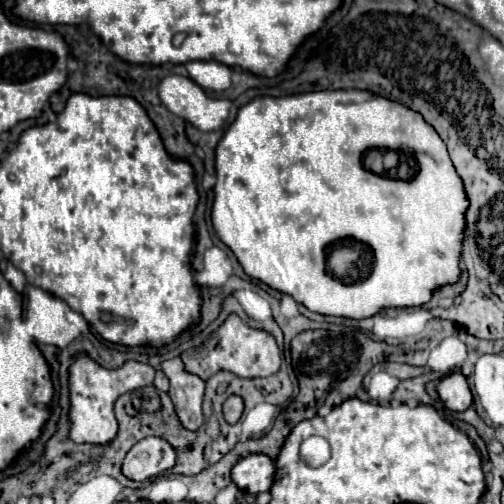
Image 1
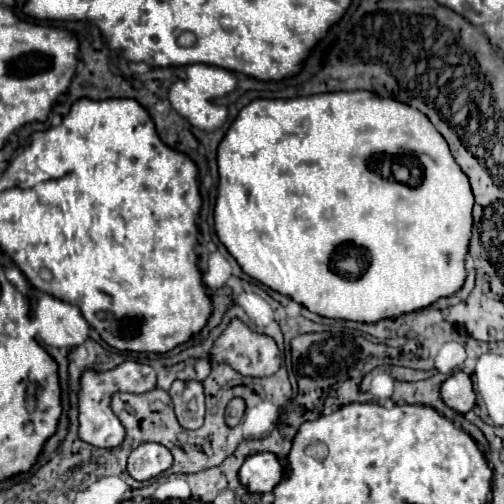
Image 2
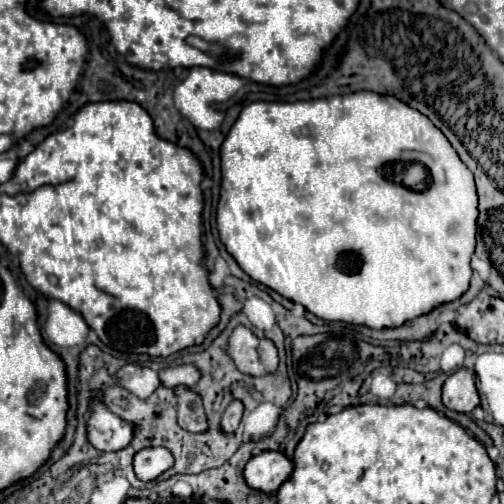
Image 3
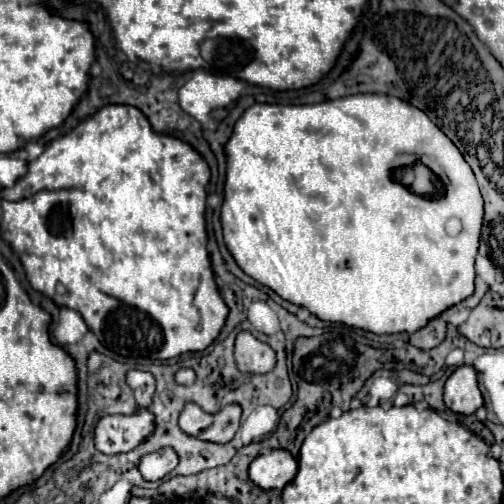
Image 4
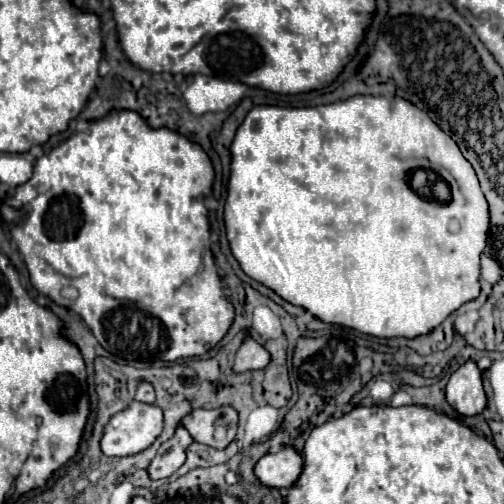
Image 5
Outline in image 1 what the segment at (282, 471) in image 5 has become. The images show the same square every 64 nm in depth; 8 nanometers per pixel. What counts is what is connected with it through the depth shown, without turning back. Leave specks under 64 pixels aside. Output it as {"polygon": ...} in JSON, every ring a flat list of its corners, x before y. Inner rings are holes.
{"polygon":[[250,454,232,468,232,480,242,492,268,492,276,480,276,464,266,454]]}

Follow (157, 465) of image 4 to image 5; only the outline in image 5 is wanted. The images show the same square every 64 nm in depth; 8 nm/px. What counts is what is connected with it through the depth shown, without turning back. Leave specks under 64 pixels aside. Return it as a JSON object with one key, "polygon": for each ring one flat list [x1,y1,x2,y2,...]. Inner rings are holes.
{"polygon":[[180,424,174,432,174,436,170,440,166,440,158,452,156,458,150,462,148,472,150,478,158,480,158,478,170,478,186,460,186,450,192,444,192,436,188,434,188,430]]}

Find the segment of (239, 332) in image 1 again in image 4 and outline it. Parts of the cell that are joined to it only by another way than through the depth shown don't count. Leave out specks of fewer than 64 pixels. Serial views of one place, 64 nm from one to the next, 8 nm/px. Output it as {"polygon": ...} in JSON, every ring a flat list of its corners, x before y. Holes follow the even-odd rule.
{"polygon":[[240,332,236,338,236,366,240,372,254,372,254,374,264,374,270,372,276,364,276,354,274,350,256,340,250,332]]}

